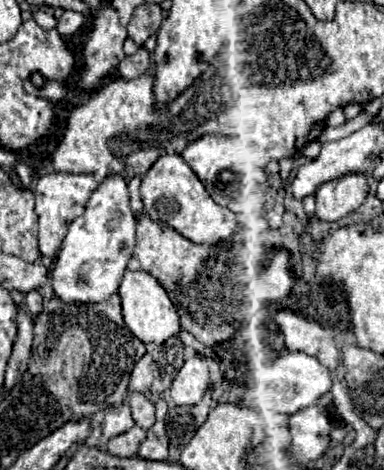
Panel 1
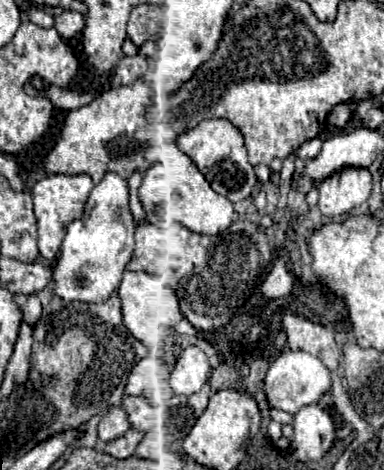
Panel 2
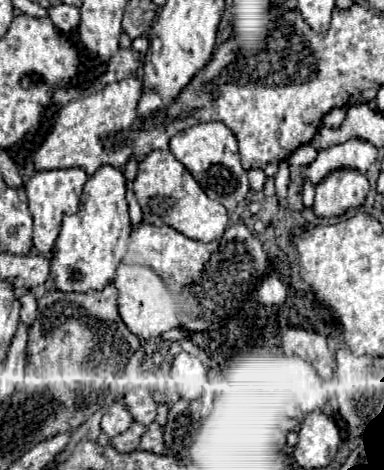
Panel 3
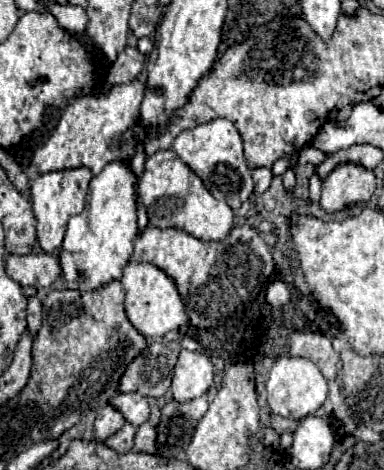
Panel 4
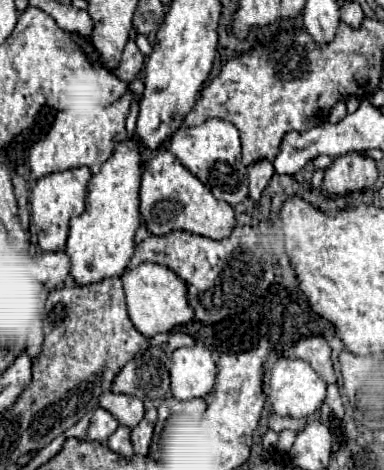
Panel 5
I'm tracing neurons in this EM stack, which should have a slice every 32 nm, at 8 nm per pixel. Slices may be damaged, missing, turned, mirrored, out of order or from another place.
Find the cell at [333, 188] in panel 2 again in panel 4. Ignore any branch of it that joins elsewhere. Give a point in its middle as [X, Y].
[352, 183]

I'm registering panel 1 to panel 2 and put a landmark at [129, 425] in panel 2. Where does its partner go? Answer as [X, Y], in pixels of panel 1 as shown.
[130, 424]

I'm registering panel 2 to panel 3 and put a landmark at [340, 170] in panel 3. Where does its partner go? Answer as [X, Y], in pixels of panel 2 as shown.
[345, 164]

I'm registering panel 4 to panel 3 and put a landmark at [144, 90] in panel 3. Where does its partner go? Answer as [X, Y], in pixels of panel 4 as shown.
[149, 90]

